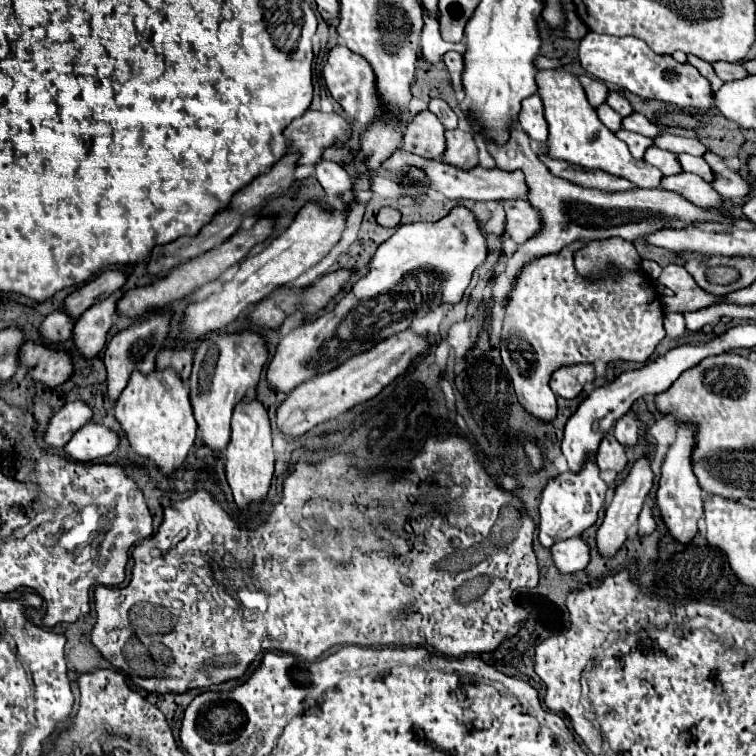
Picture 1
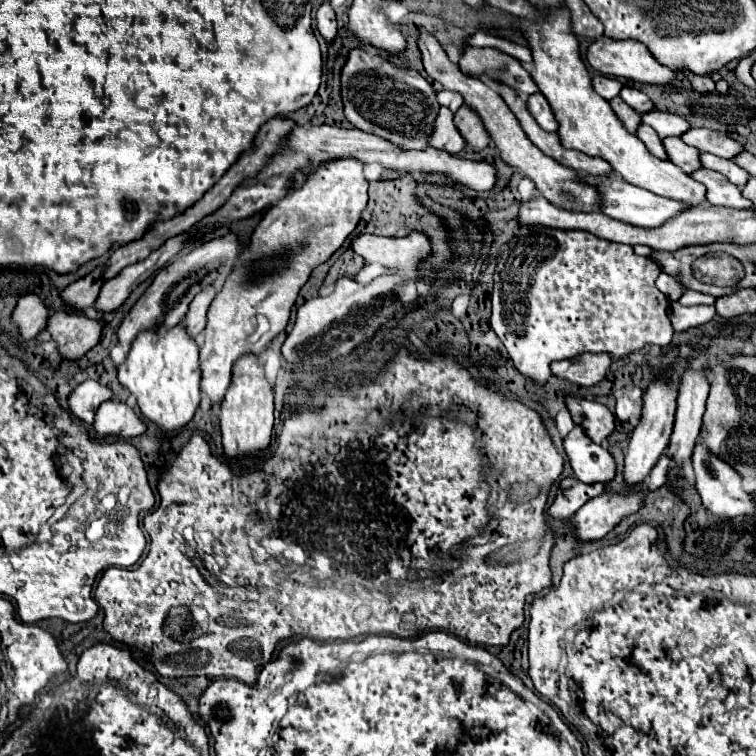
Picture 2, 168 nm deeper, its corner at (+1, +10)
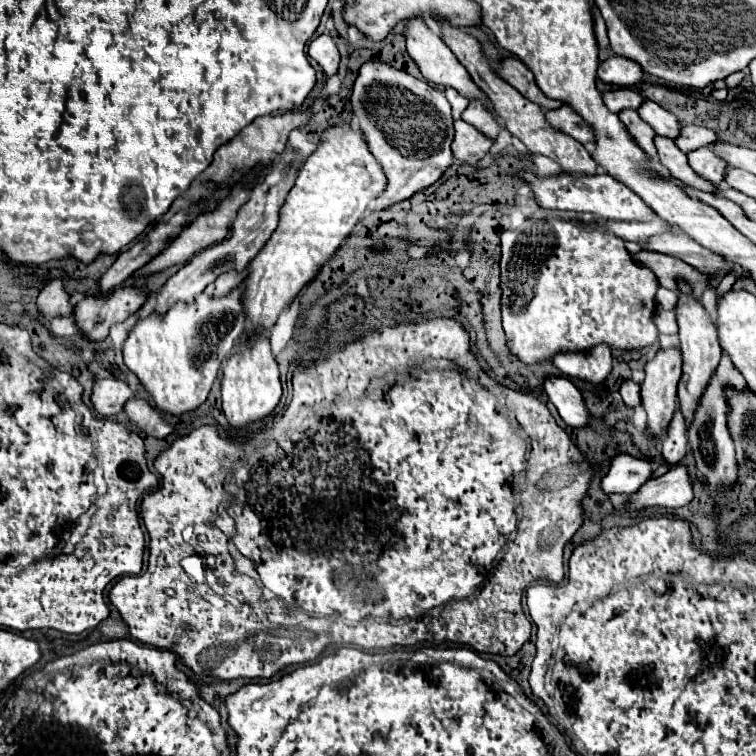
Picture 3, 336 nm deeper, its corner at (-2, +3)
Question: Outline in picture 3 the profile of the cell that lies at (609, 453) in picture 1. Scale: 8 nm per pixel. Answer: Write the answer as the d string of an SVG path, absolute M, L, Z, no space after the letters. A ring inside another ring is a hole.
M563 376L547 378L545 392L567 426L579 430L589 424L589 410L585 406L585 400L569 378Z

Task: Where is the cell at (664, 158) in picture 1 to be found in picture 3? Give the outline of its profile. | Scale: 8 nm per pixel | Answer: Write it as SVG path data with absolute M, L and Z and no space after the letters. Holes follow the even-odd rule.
M699 148L695 152L689 152L687 154L687 160L691 164L691 168L705 180L713 182L713 184L719 184L719 186L725 186L723 184L723 178L725 178L725 168L727 168L727 162L721 160L719 156L715 156L709 148Z

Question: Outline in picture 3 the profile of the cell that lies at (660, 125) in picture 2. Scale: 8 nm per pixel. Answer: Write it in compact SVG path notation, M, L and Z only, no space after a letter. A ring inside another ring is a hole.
M689 124L689 126L681 126L681 132L679 136L675 138L675 144L681 152L691 152L695 148L701 148L701 146L707 146L707 144L713 144L717 142L719 136L705 128L705 126L695 126L695 124Z

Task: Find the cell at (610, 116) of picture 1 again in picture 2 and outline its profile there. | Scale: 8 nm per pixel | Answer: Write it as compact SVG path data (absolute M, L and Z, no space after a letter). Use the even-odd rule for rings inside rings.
M614 97L612 101L610 101L610 105L612 105L612 109L614 109L614 113L620 117L620 121L626 125L626 129L630 131L630 133L636 133L636 129L640 127L640 123L642 123L642 113L636 113L632 107L628 107L620 97Z

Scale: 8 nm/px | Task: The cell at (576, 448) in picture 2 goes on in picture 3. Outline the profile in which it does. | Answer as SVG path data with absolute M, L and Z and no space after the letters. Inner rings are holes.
M615 454L609 458L609 470L601 476L601 490L605 494L625 492L631 494L645 484L653 472L651 464L641 458L633 458L631 454Z

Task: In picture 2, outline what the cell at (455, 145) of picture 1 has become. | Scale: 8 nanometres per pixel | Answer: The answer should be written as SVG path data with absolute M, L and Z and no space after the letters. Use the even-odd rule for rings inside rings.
M462 105L462 107L456 111L454 121L456 121L456 127L460 129L460 133L466 137L468 147L472 147L474 151L480 151L480 149L488 147L490 135L488 135L488 131L486 131L482 119L480 119L468 105Z

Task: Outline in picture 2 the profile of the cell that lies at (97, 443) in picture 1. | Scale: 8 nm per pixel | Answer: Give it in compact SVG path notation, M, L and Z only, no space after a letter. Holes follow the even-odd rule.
M106 401L100 405L94 421L94 429L98 437L114 435L114 437L136 437L146 431L146 423L134 413L132 407L120 401Z

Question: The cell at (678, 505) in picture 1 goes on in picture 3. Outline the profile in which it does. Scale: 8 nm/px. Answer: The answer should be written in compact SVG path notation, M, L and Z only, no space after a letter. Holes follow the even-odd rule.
M679 282L679 304L675 310L677 310L677 322L679 322L681 354L683 354L683 376L679 380L679 404L681 404L681 414L689 426L699 408L699 400L703 398L703 392L707 390L707 382L711 380L713 372L719 366L721 346L717 342L715 326L711 324L705 308L691 296L691 290L687 284Z

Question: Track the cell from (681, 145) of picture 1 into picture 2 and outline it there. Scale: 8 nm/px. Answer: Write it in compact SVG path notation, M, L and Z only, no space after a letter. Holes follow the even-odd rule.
M690 129L682 139L686 141L686 145L692 145L702 153L712 153L724 159L732 159L744 151L742 143L732 139L728 133L712 129Z

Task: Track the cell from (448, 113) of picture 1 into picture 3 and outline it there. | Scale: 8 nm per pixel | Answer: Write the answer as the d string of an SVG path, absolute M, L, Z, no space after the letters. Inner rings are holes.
M447 88L447 90L445 90L445 96L447 96L447 100L449 100L451 108L453 108L453 118L455 118L455 120L461 118L461 112L467 108L469 100L463 98L463 96L461 96L457 90L453 90L453 88Z

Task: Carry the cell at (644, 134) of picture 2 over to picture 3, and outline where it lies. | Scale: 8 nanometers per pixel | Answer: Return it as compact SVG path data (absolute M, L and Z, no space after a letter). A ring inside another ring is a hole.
M655 136L655 146L659 152L659 162L683 184L691 184L691 188L699 188L703 192L713 192L715 186L701 178L695 176L695 172L691 170L691 166L687 164L687 156L673 144L673 140L667 140L665 136Z

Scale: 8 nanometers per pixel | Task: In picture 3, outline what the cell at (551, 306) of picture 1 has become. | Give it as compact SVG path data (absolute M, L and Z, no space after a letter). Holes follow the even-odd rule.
M541 208L531 218L527 218L519 230L503 232L499 268L501 268L501 292L503 292L503 296L501 296L501 320L503 320L505 336L507 336L507 348L523 364L541 364L541 362L547 362L555 354L561 354L561 352L587 352L587 350L595 348L597 344L607 344L613 350L639 350L639 348L655 344L657 338L659 338L659 330L653 322L653 314L655 314L655 308L657 308L655 292L659 288L659 282L655 280L655 274L649 268L643 268L643 266L635 264L635 260L627 252L623 240L619 240L617 236L613 236L605 230L581 228L579 224L573 224L573 220L565 214L561 214L559 210Z

